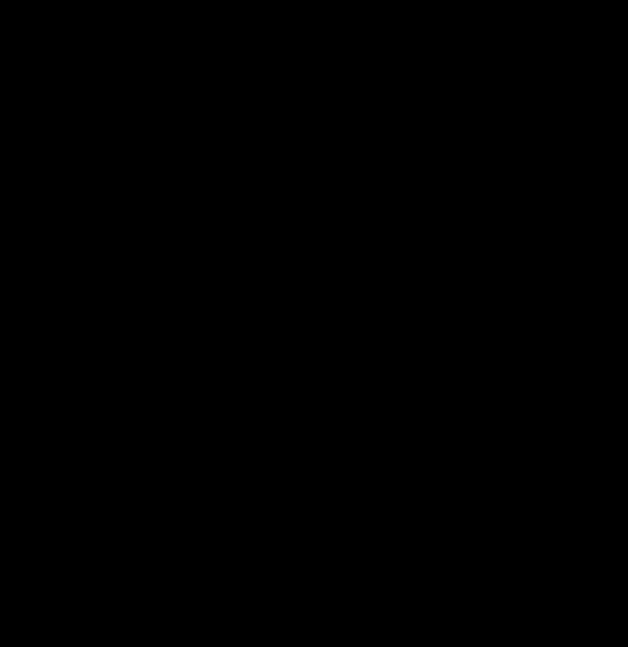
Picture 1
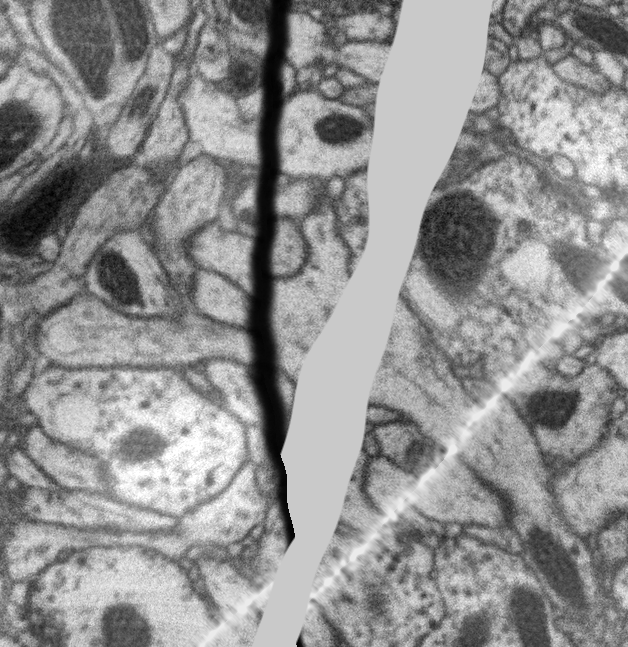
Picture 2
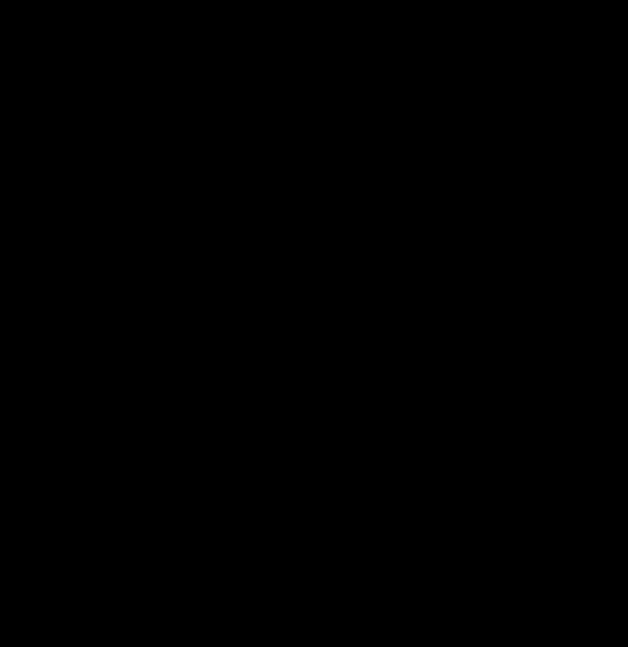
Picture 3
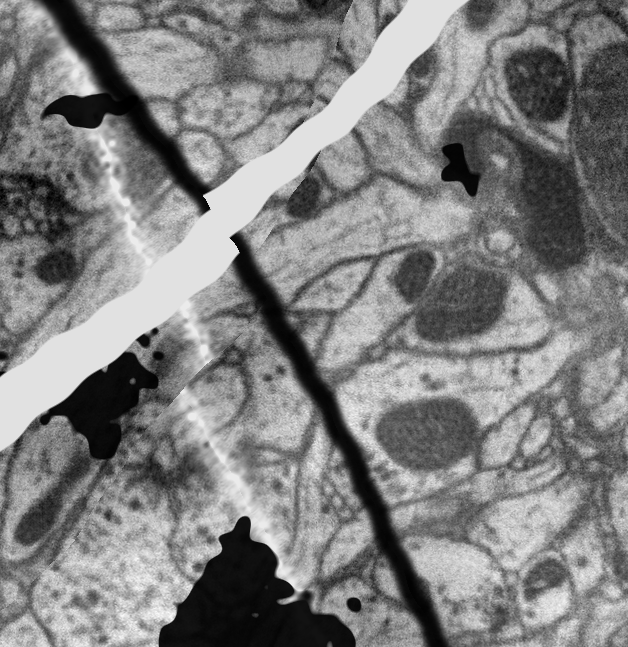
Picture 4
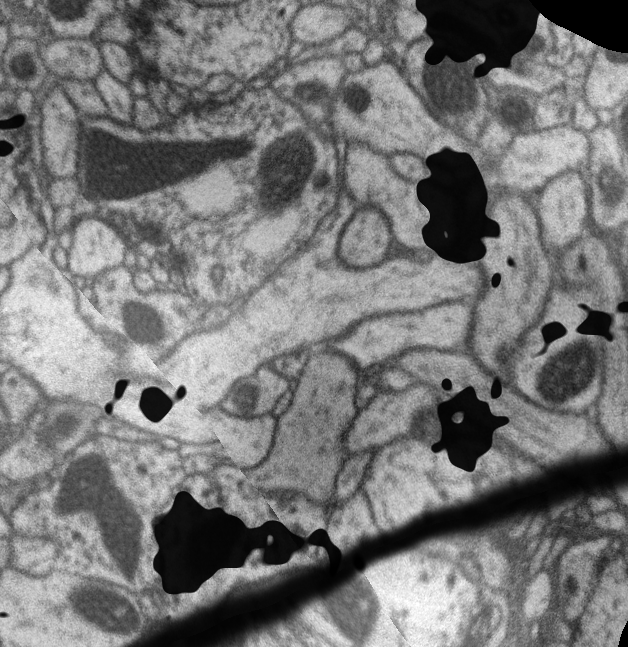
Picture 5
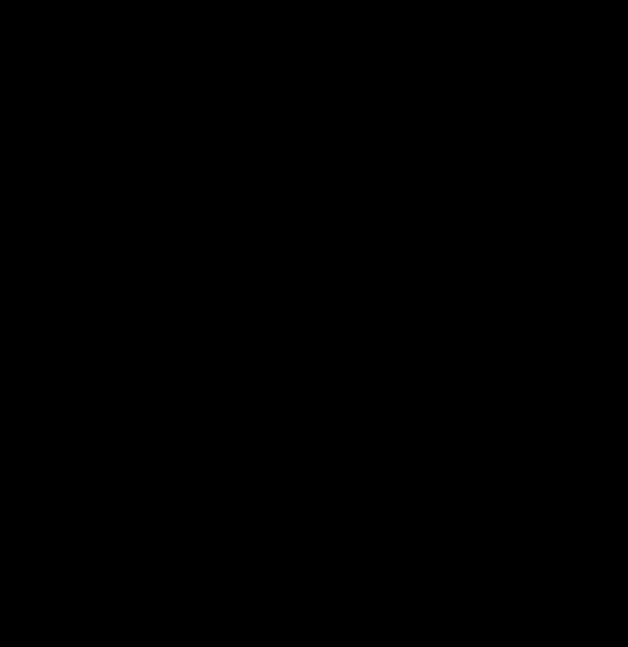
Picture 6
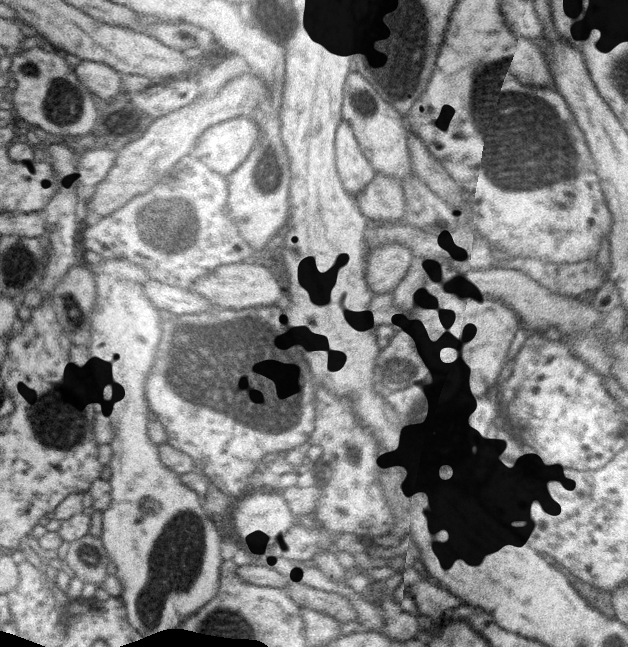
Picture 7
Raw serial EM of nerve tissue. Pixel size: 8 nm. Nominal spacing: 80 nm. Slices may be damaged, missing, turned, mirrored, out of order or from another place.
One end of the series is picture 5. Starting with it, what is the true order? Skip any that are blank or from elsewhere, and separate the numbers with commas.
5, 2, 4, 7

